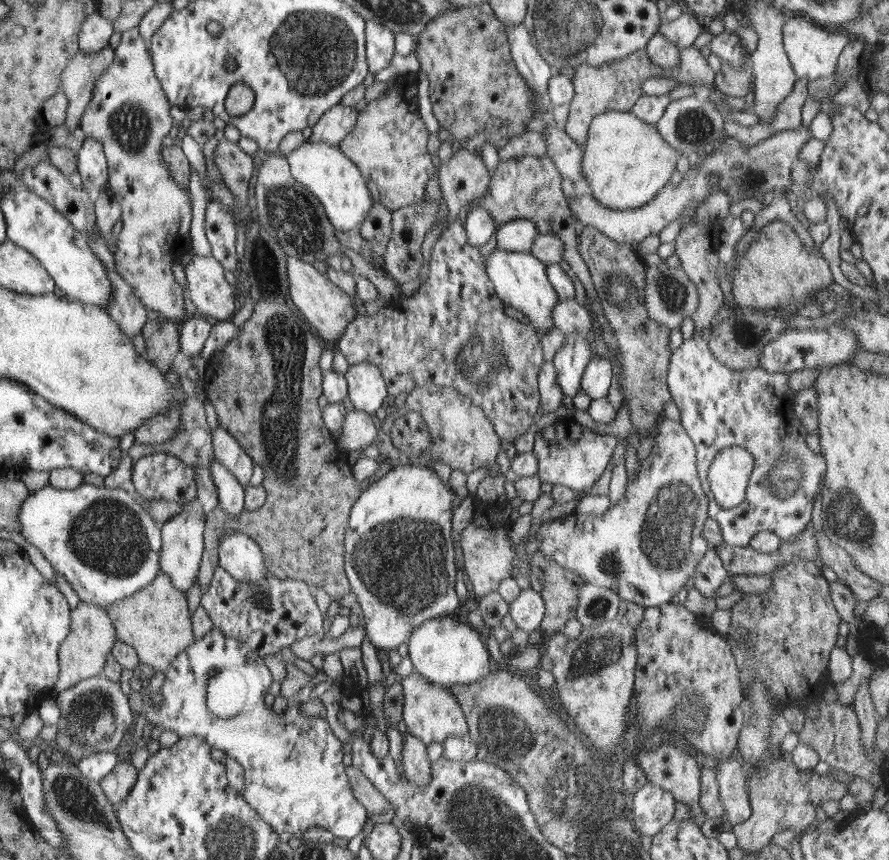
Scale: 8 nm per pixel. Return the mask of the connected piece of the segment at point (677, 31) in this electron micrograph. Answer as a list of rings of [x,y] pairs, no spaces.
[[[692,12],[682,13],[674,21],[667,21],[663,18],[658,27],[658,34],[662,34],[668,42],[677,46],[679,50],[689,48],[694,45],[694,41],[702,33],[705,27],[702,22]]]

